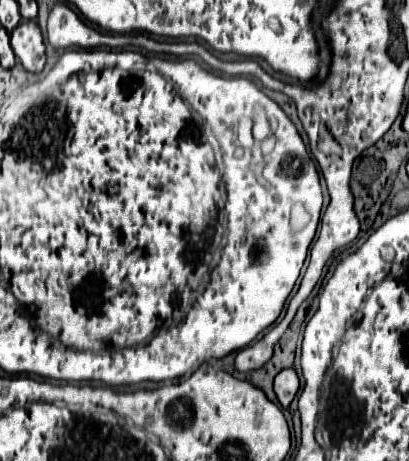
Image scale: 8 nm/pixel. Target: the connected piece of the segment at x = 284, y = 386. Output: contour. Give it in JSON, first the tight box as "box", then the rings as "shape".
{"box":[274,368,298,408],"shape":[[[286,368],[282,370],[276,378],[274,378],[274,392],[276,392],[276,398],[278,402],[288,408],[290,402],[294,400],[296,392],[298,392],[298,376],[296,376],[296,370],[294,368]]]}

